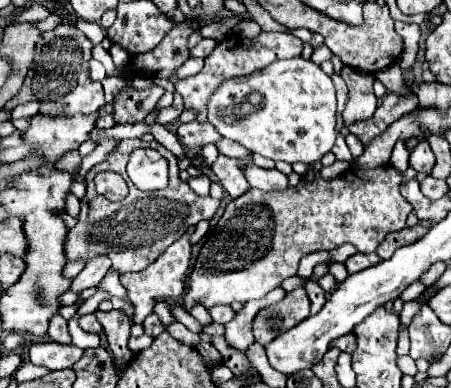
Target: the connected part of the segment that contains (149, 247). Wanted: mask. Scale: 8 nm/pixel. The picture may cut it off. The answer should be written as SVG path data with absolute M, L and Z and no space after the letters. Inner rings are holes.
M123 139L117 145L117 149L109 155L107 161L95 165L87 173L87 195L85 195L85 199L81 199L81 213L79 213L77 225L73 229L69 229L69 235L67 235L67 259L87 261L87 259L93 259L95 255L109 255L113 261L113 269L119 273L143 271L171 243L175 243L189 227L197 225L201 219L211 219L215 215L217 207L219 207L219 201L197 195L185 181L179 179L179 167L177 167L175 155L169 149L165 149L161 143L157 143L157 141L145 143L141 139ZM139 147L151 147L167 159L167 163L171 167L171 183L165 189L145 193L145 191L139 191L133 183L129 183L125 165L129 161L131 151L135 151ZM101 171L115 171L127 181L129 195L123 201L109 201L97 193L93 179ZM141 199L147 199L147 203L135 205Z

